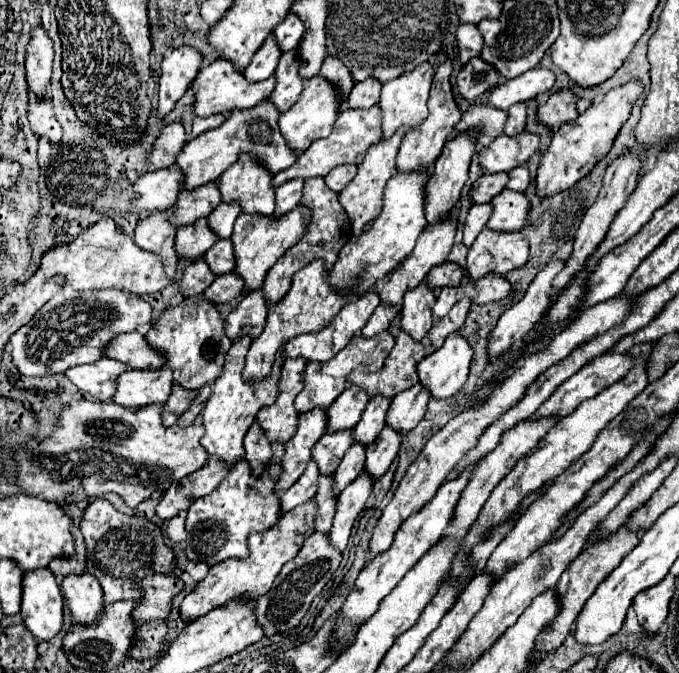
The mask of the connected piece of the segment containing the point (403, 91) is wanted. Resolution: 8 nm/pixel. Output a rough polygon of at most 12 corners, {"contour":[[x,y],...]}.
{"contour":[[433,66],[383,84],[383,138],[427,118]]}

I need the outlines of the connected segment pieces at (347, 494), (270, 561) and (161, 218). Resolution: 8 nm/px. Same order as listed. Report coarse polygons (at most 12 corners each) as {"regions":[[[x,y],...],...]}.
{"regions":[[[357,476],[341,492],[329,540],[347,548],[375,478]],[[315,500],[249,536],[247,560],[211,566],[185,620],[269,592],[315,532]],[[151,212],[135,228],[135,244],[163,256],[173,278],[177,228],[169,212]]]}

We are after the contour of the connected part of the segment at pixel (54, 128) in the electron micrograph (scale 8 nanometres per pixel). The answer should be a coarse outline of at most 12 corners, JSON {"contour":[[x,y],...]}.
{"contour":[[51,100],[29,104],[29,124],[37,138],[59,144],[63,130]]}

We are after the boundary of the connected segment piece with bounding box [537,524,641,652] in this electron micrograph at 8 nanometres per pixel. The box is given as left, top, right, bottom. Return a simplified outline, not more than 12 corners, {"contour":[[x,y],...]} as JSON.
{"contour":[[627,524],[579,552],[555,590],[561,612],[537,640],[559,648],[587,598],[639,544]]}

